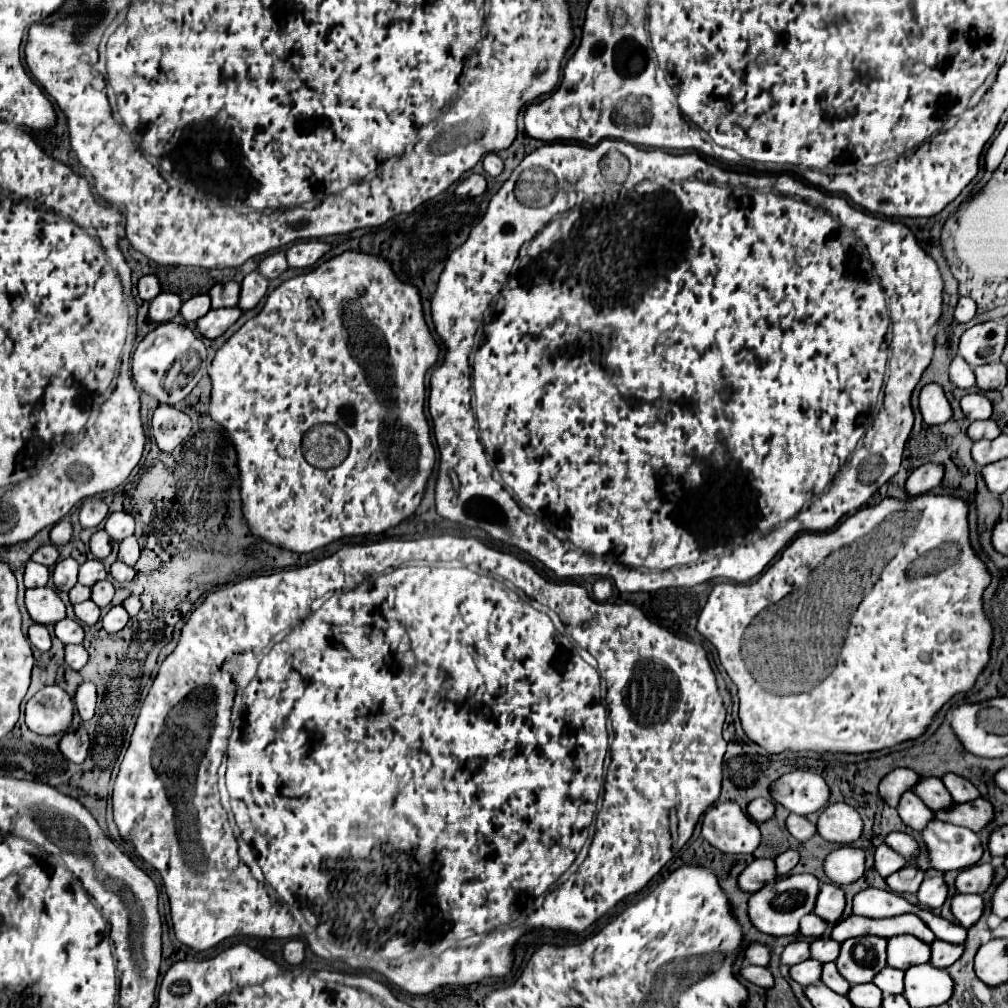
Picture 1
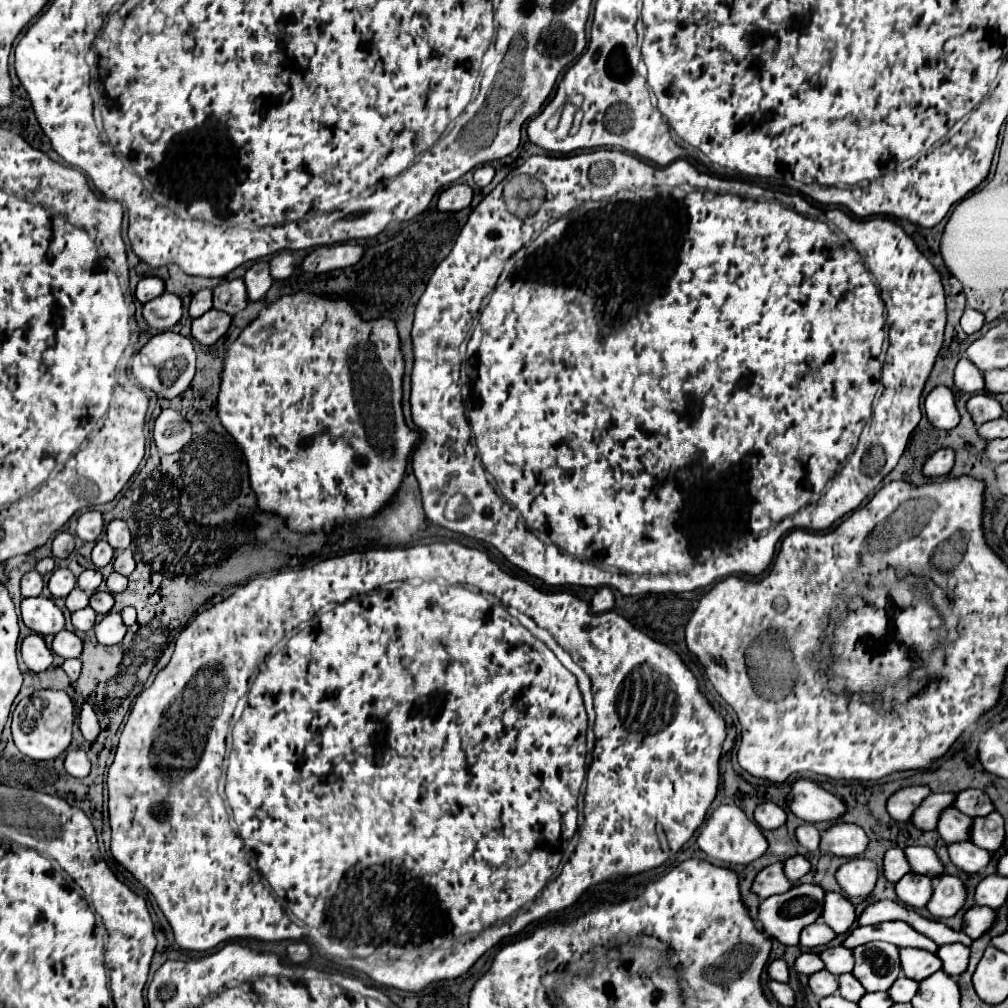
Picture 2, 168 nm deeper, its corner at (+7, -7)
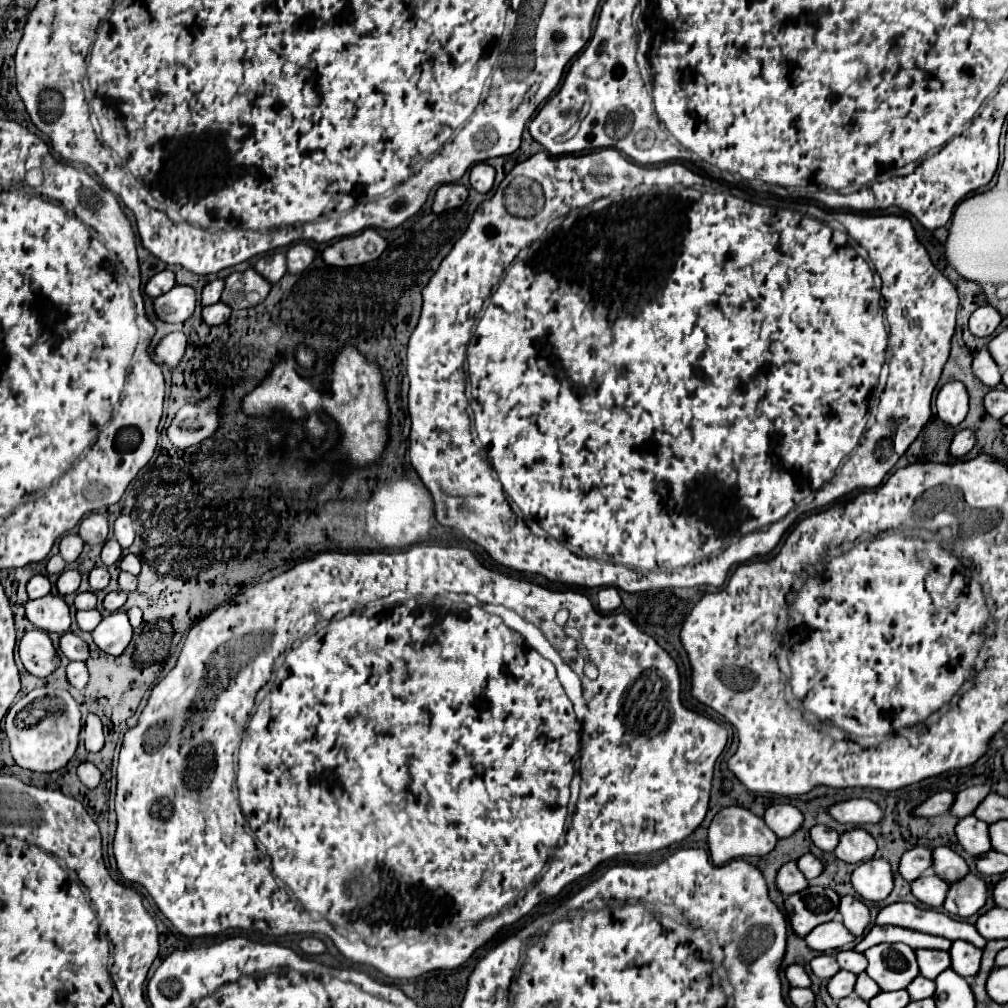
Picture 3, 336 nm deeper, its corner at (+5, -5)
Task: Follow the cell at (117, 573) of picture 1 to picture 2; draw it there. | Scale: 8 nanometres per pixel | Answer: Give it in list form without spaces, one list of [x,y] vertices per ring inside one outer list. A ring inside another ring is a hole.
[[[112,572],[112,574],[108,576],[106,584],[108,584],[108,590],[110,590],[112,594],[116,594],[116,592],[124,592],[126,586],[128,586],[128,578],[122,576],[122,574],[118,574],[118,572]]]

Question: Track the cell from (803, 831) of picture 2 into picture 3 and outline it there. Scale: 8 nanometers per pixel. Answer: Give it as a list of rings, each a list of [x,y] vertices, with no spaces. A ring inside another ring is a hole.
[[[822,824],[814,826],[814,828],[810,830],[810,836],[812,836],[812,842],[814,842],[820,850],[824,850],[824,852],[834,852],[834,848],[838,846],[838,840],[840,840],[840,834],[838,834],[836,830],[826,828],[826,826],[822,826]]]

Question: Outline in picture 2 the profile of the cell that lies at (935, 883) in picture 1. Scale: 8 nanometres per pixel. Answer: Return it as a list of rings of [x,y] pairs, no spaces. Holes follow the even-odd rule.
[[[940,876],[926,908],[936,918],[948,918],[962,908],[964,900],[966,900],[964,882],[958,876]]]

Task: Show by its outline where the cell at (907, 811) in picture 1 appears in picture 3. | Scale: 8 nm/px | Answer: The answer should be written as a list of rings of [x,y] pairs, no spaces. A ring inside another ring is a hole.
[[[982,784],[982,786],[970,786],[962,792],[956,794],[956,800],[954,800],[954,806],[950,808],[950,814],[958,816],[958,818],[966,818],[970,814],[974,814],[974,810],[978,808],[980,800],[990,794],[990,786],[988,784]]]

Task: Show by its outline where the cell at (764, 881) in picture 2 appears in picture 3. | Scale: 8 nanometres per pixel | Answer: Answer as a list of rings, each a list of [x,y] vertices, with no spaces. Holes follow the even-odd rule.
[[[788,862],[780,868],[778,872],[778,878],[776,878],[776,884],[780,888],[780,892],[784,896],[790,896],[790,894],[798,894],[802,892],[804,888],[808,888],[808,880],[806,876],[798,870],[796,862]]]

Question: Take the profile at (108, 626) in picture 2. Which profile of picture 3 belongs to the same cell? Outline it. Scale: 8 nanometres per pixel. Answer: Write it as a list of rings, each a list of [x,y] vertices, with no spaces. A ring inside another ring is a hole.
[[[114,612],[106,616],[92,632],[96,646],[112,656],[120,656],[132,638],[132,626],[126,612]]]

